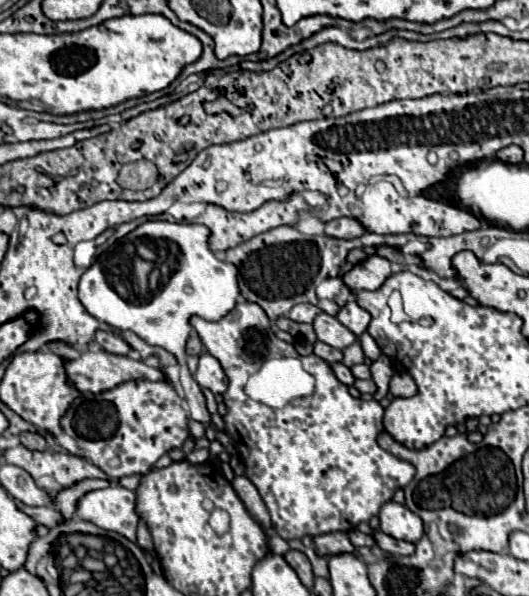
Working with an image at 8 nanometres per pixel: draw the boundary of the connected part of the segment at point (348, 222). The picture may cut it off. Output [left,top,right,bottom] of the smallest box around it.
[325,218,365,238]

